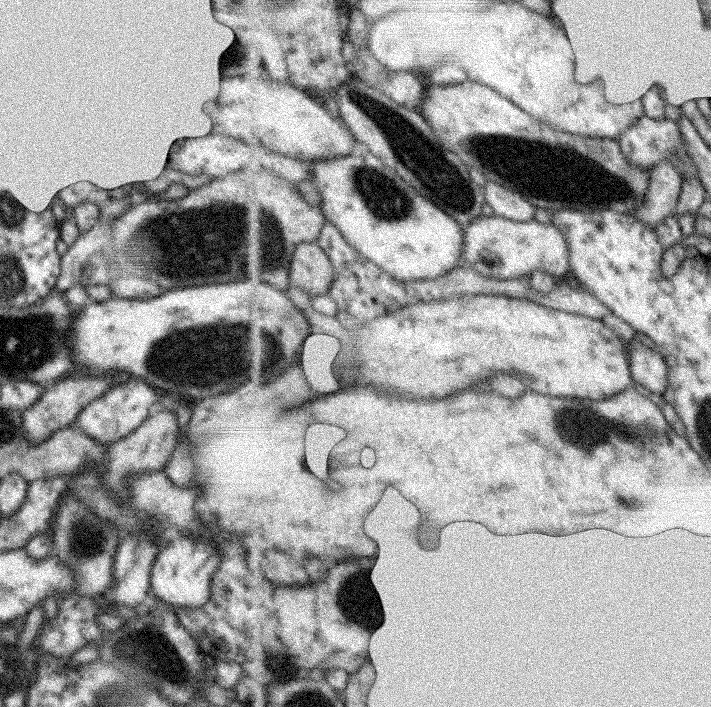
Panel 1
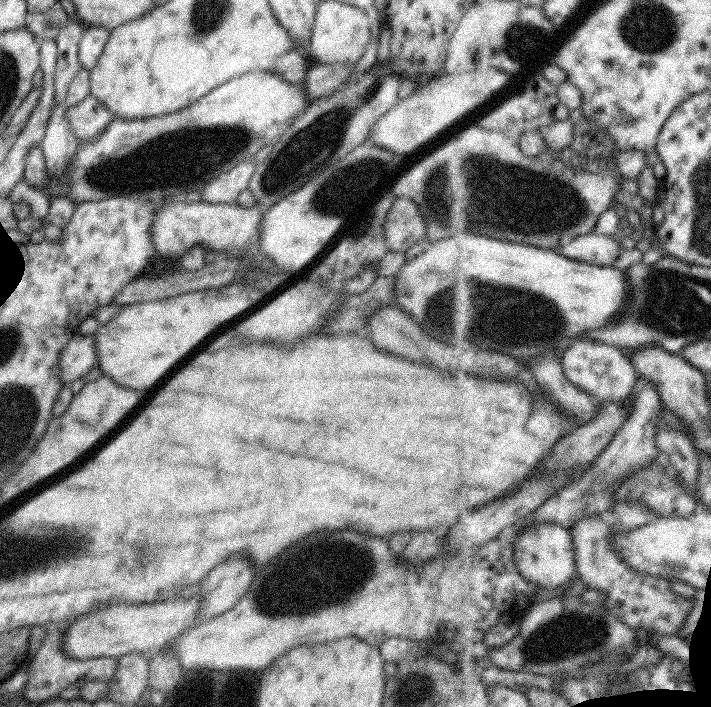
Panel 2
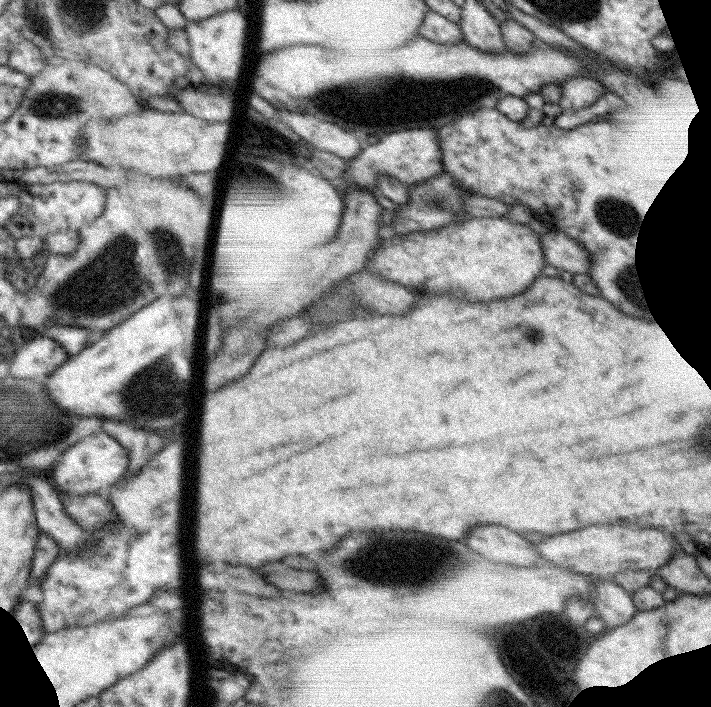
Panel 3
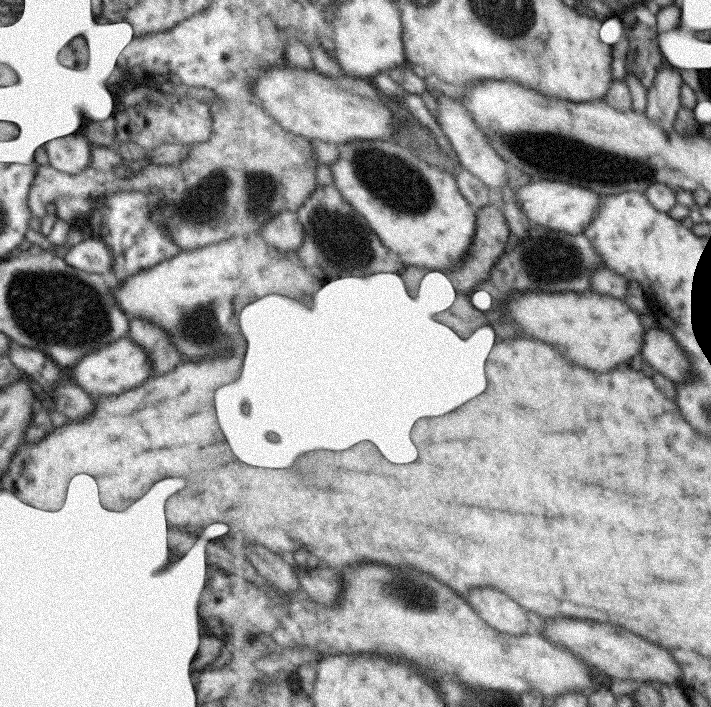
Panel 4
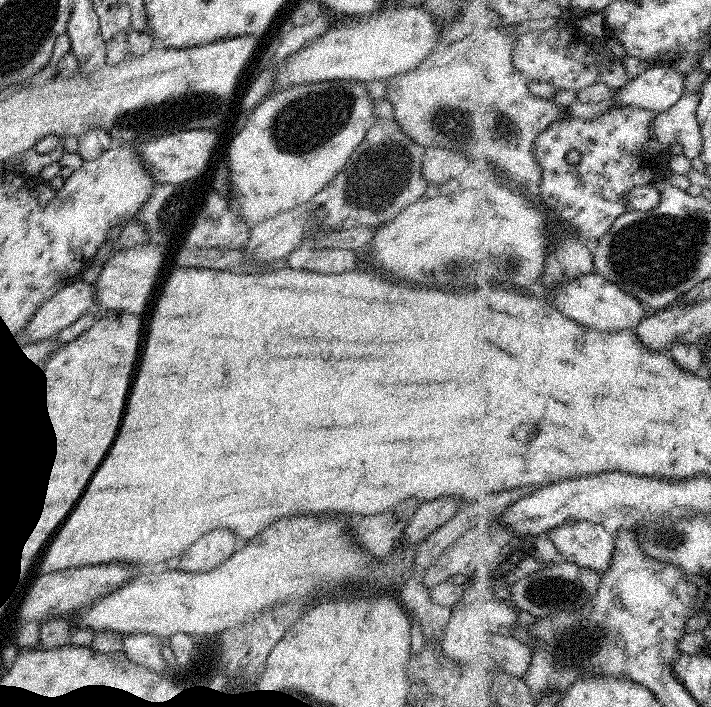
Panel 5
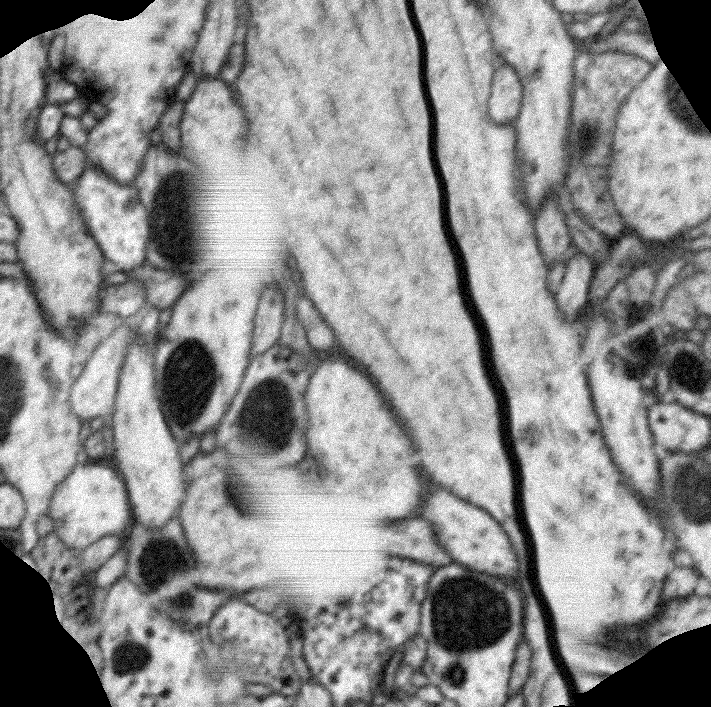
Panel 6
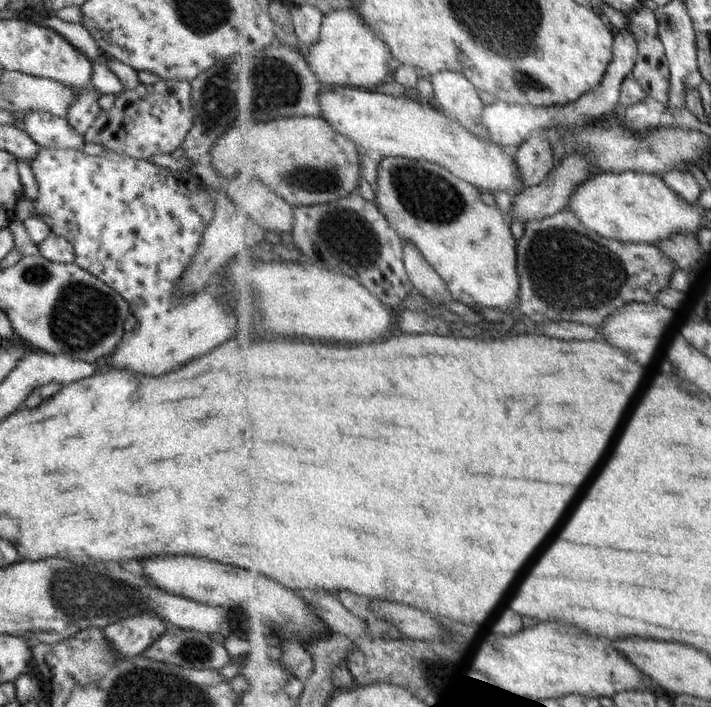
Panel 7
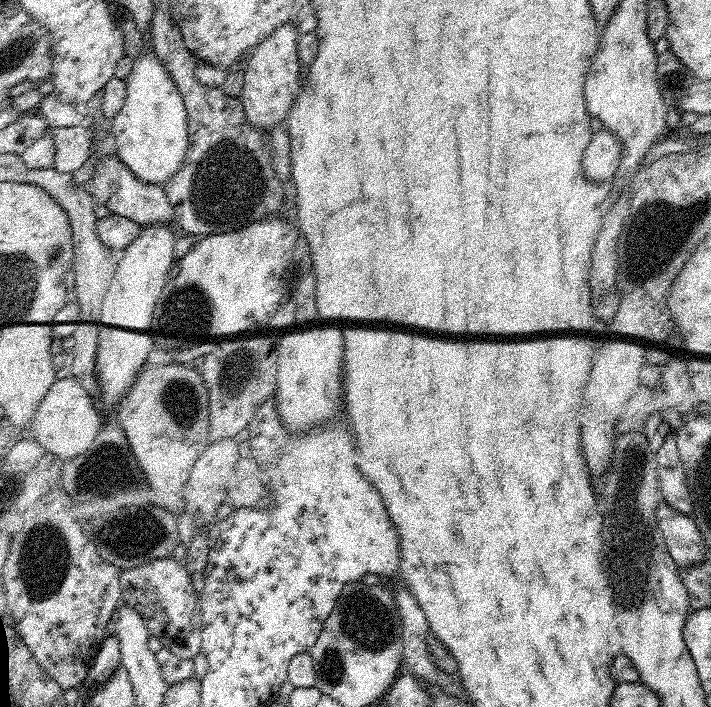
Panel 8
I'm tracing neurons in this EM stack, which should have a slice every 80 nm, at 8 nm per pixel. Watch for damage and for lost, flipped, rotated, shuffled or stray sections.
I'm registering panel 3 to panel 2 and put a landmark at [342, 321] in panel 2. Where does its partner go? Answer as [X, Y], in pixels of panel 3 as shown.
[271, 341]

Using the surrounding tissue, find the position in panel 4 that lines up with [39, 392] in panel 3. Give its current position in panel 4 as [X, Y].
[88, 289]

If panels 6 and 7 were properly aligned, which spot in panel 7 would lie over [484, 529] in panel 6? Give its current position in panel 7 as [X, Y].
[150, 367]

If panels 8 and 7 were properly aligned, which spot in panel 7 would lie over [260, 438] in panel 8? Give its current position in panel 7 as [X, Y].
[279, 244]

